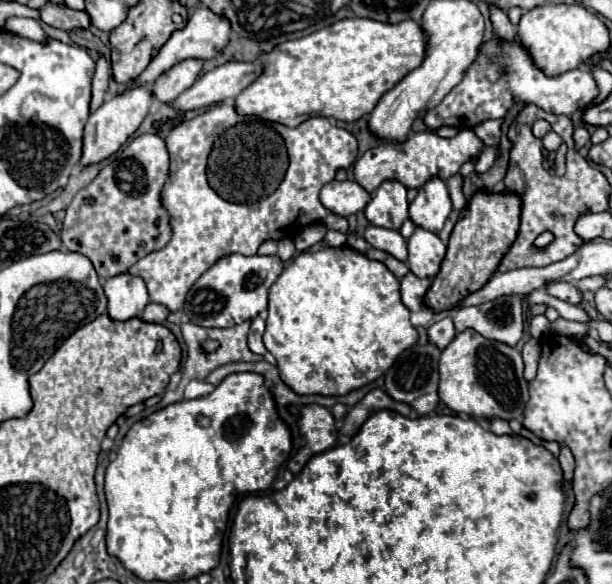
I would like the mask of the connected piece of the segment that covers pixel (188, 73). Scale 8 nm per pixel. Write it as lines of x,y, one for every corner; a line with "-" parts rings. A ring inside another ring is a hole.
183,60
175,64
171,70
163,72
151,86
153,96
159,102
173,102
181,92
185,92
185,88
189,88
197,80
201,66
201,60

